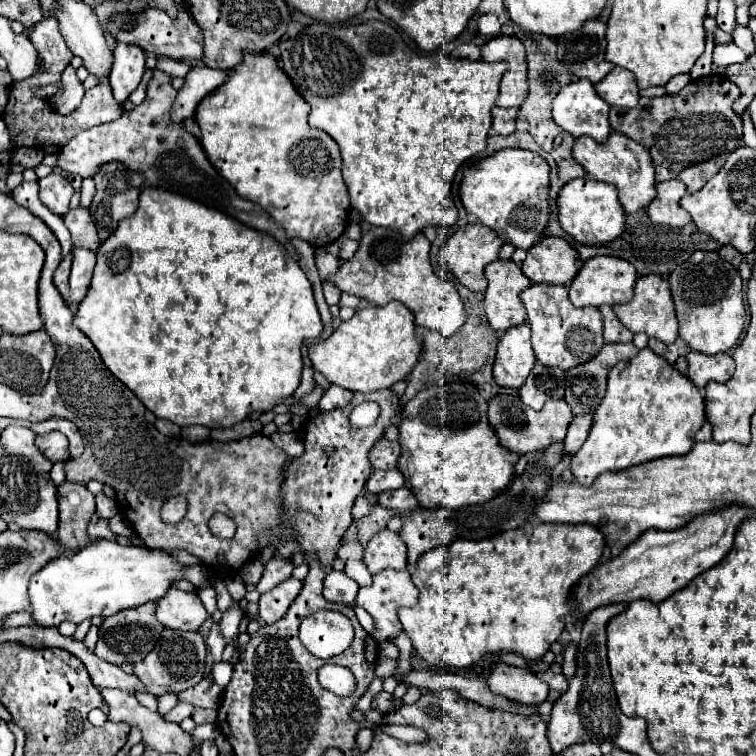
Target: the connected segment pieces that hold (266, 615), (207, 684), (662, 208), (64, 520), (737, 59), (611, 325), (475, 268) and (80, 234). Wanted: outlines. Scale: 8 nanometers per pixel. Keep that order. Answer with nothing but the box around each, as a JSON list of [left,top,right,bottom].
[[258,577,302,623],[178,677,223,709],[646,179,692,227],[58,481,96,551],[713,44,748,67],[600,305,632,343],[440,221,502,291],[64,207,100,251]]

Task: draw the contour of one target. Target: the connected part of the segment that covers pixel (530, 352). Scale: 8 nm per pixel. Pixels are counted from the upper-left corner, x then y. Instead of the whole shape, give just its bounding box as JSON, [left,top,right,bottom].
[494,323,534,389]

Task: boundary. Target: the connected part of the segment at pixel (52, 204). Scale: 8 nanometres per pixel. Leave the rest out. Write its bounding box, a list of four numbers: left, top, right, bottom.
[38,173,74,215]

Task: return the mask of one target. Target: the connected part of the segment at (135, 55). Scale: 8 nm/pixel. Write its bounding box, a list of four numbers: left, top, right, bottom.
[110,43,146,105]

